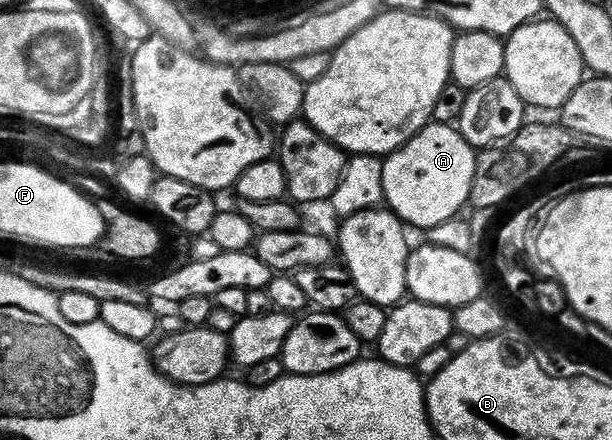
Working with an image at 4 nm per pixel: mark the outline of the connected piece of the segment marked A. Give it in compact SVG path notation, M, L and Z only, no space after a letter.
M429 121L422 130L414 133L397 151L389 151L382 165L383 202L405 224L427 229L453 218L460 206L468 203L472 179L478 174L477 152L462 137L453 124Z

